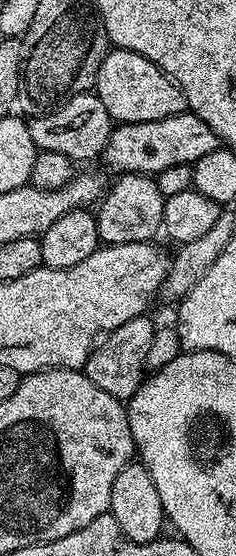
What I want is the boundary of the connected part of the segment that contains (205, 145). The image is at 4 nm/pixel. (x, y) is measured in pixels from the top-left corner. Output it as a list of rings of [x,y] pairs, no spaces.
[[[187,111],[152,123],[119,124],[111,128],[106,149],[100,157],[102,161],[106,160],[107,167],[115,169],[115,174],[118,175],[123,173],[157,175],[160,171],[164,171],[164,167],[193,166],[194,162],[208,155],[208,151],[216,151],[219,147],[216,131],[212,131],[212,127],[204,123],[204,119]]]

